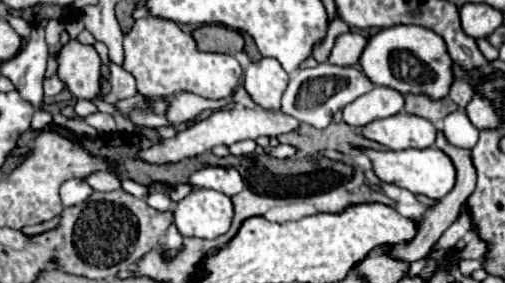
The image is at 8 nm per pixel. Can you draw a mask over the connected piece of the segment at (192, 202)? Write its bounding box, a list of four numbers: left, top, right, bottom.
[173,188,231,240]

